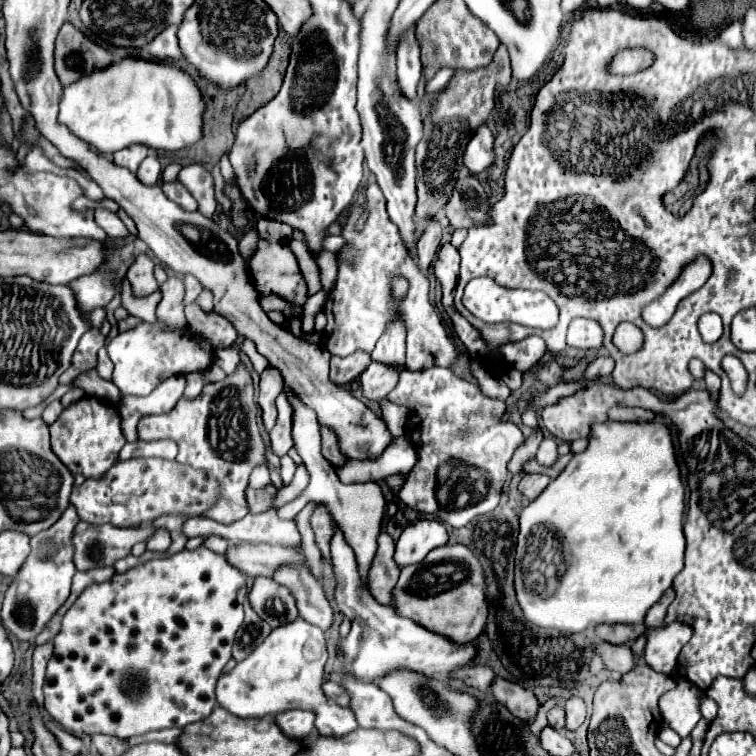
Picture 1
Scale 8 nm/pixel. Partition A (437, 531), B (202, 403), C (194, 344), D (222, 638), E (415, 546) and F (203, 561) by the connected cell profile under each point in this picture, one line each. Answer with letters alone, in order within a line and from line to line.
A E
B
C
D F

